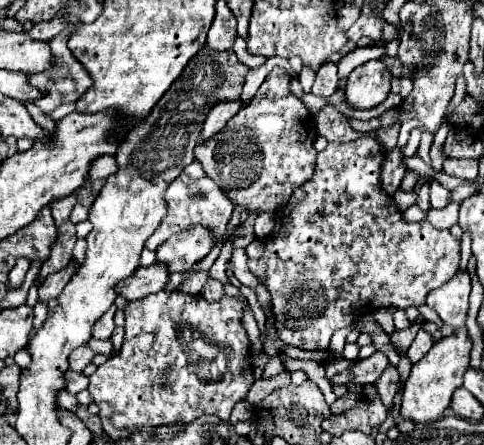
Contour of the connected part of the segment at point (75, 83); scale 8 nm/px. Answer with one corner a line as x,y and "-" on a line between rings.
68,23
68,27
64,31
60,31
54,39
50,39
50,49
54,51
54,55
58,55
58,67
50,67
50,71
44,71
42,75
28,75
30,85
38,87
38,91
42,91
40,99
34,99
30,103
34,103
44,115
50,115
56,107
60,107
62,103
74,103
84,91
86,87
92,85
92,79
88,75
88,71
82,67
82,63
78,63
72,55
72,51
68,49
68,37
72,35
72,31
76,29
76,25

